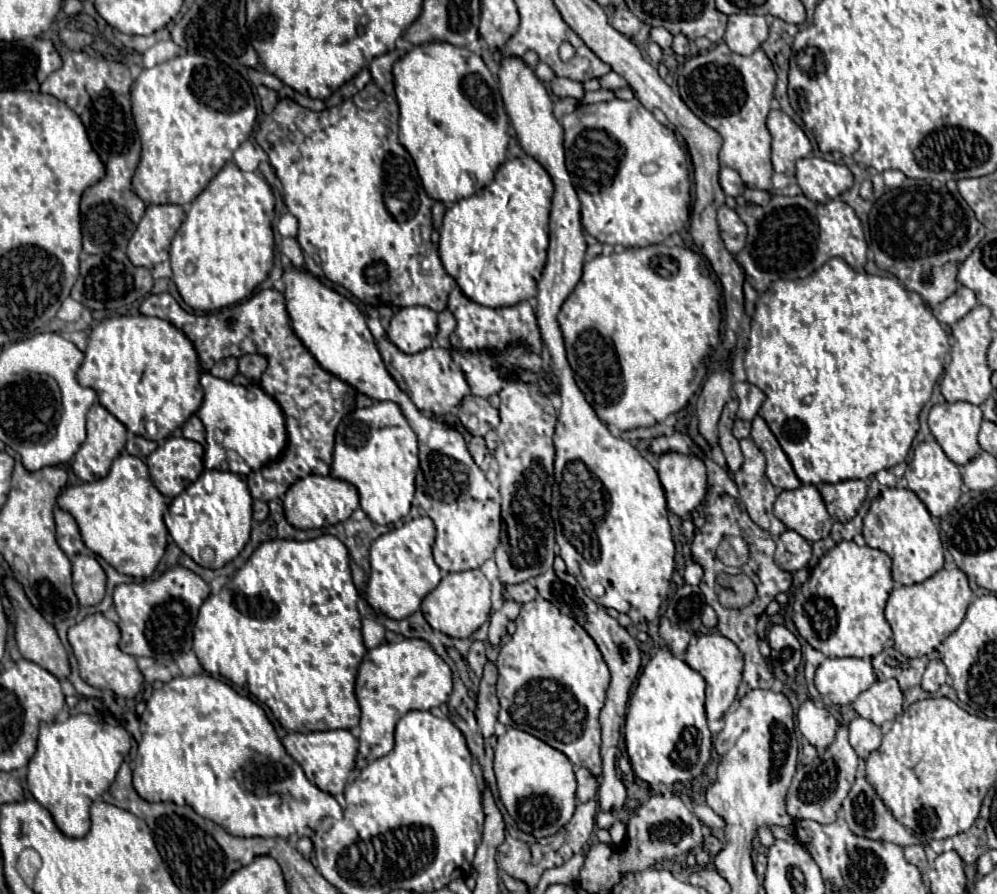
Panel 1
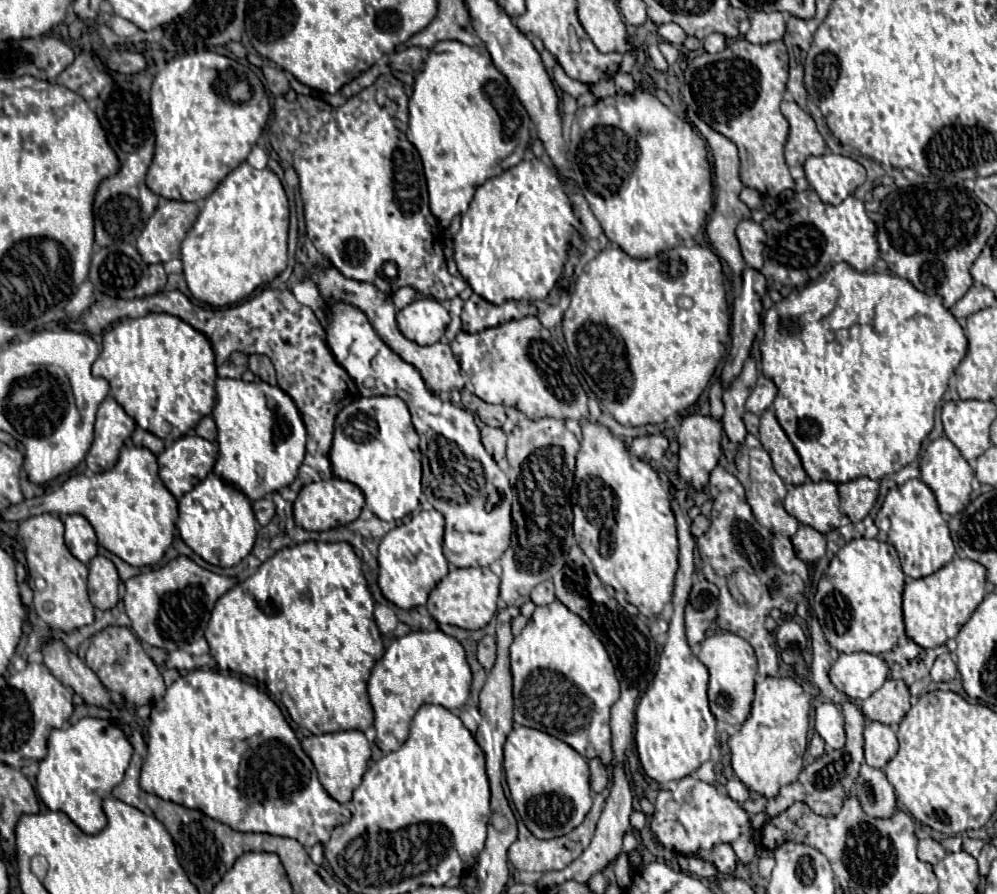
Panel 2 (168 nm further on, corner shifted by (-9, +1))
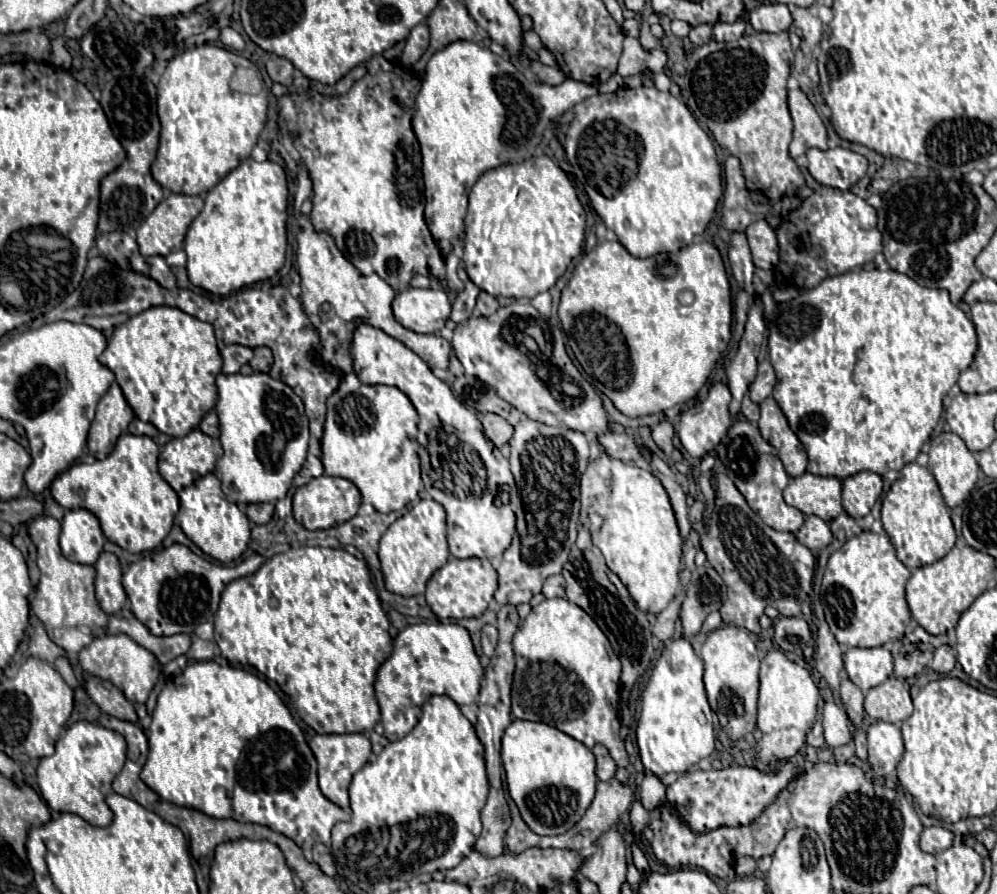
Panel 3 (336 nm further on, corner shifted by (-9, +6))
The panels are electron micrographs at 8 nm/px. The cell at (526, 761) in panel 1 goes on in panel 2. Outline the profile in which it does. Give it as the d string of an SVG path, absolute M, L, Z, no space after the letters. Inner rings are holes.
M513 726L505 742L503 769L511 800L535 838L549 840L569 834L583 822L593 804L587 760L565 742L535 728Z

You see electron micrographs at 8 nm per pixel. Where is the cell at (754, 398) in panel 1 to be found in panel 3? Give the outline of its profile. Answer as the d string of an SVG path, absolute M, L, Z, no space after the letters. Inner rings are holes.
M765 359L759 363L759 369L757 369L757 377L755 381L751 383L749 387L749 397L753 403L761 403L765 397L771 395L773 387L777 383L777 377L775 377L775 371L771 367L771 363Z

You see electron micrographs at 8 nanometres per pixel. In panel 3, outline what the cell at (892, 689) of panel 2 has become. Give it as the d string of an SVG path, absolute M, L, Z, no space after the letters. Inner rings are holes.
M895 675L865 693L865 713L871 719L901 723L913 713L909 685Z

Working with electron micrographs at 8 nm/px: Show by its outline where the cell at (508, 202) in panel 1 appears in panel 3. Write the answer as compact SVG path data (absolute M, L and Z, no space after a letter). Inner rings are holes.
M547 155L531 157L515 165L501 165L483 173L468 195L463 263L469 279L489 295L531 299L543 291L549 291L565 273L571 259L581 253L583 239L585 211L565 171Z

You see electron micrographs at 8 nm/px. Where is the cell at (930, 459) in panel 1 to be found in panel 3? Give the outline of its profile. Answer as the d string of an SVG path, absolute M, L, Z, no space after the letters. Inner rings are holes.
M941 433L931 439L927 467L935 475L941 495L951 509L967 499L979 475L973 453L955 433Z

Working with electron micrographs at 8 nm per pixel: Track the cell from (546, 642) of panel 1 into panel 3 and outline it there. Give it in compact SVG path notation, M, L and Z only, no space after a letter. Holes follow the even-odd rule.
M545 599L527 615L513 637L513 651L515 651L515 679L513 679L513 715L525 721L539 721L559 731L567 733L569 737L581 741L587 749L601 743L609 749L609 755L619 767L627 767L627 751L623 739L619 735L619 675L621 665L615 657L611 643L607 641L605 633L591 621L591 617L579 609L575 603L567 599Z

